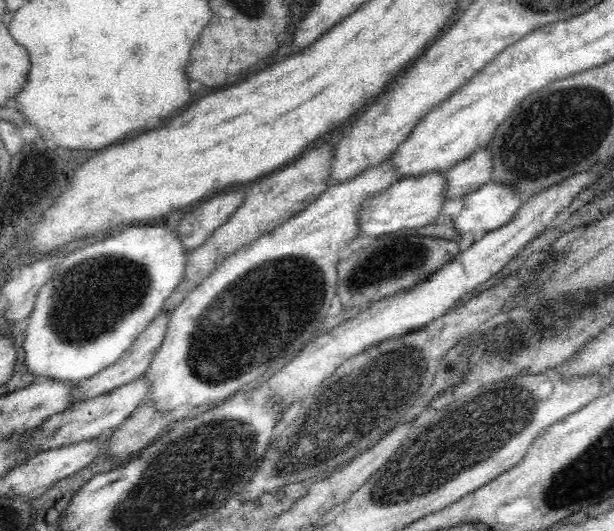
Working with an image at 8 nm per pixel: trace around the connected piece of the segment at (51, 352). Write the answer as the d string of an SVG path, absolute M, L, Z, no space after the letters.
M139 226L139 228L127 228L123 234L109 238L101 238L95 240L91 246L81 248L81 250L68 250L63 254L65 258L61 260L59 268L55 268L52 272L53 278L49 279L40 288L36 296L34 309L29 315L29 324L27 324L27 332L25 332L25 342L23 342L23 352L25 352L25 366L29 372L37 374L37 376L45 376L46 379L60 380L60 382L77 383L81 378L91 378L94 374L101 372L110 364L113 364L129 347L135 342L135 339L142 333L149 323L156 318L164 307L164 302L171 296L171 293L180 283L184 270L186 269L186 260L189 250L185 250L183 243L180 241L178 234L174 228L159 228L159 226Z

